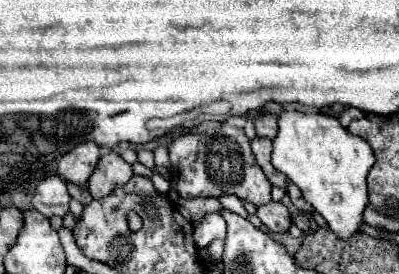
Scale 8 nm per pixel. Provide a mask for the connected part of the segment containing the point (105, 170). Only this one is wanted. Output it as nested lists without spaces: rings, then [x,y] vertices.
[[[109,152],[107,156],[103,156],[97,162],[97,166],[87,182],[87,188],[93,198],[103,198],[109,192],[113,192],[115,184],[125,184],[125,182],[129,182],[131,176],[133,176],[131,166],[125,160],[121,160],[121,156],[117,152]]]

